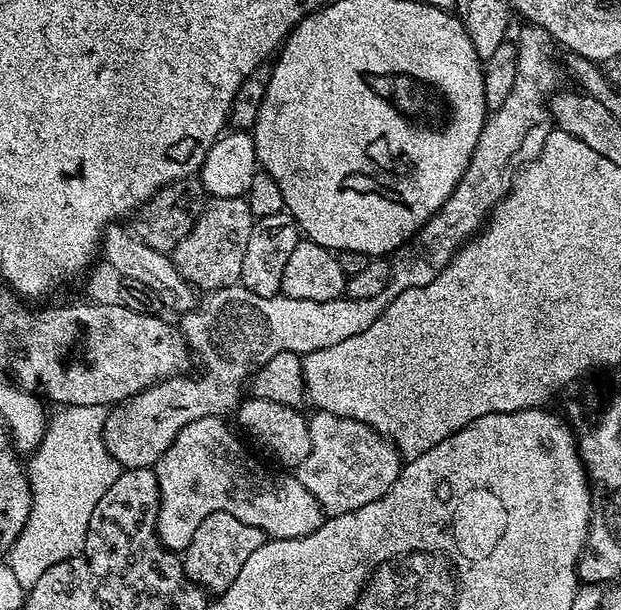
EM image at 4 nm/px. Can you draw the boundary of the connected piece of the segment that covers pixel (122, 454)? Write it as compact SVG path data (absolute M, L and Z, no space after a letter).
M529 23L521 26L523 29L516 36L516 44L518 46L518 66L516 67L516 79L512 83L512 95L508 95L508 99L504 99L504 103L500 103L500 107L493 110L486 118L486 126L480 131L480 139L476 143L476 151L472 151L472 159L468 163L468 167L464 171L464 175L460 179L460 183L456 183L456 187L452 191L452 195L448 195L445 203L436 211L436 215L432 215L432 219L428 219L428 223L424 223L424 227L420 227L420 231L414 234L406 244L395 249L390 261L390 282L388 287L384 287L384 291L380 291L380 295L376 295L372 299L328 299L327 301L309 301L308 299L292 299L291 297L277 296L265 297L264 295L256 295L252 291L248 291L243 285L236 284L232 287L224 287L223 289L213 290L209 295L197 302L193 309L189 309L187 313L181 314L180 328L182 334L186 337L187 343L190 345L190 352L195 358L202 360L202 374L199 377L190 377L191 375L179 375L177 377L169 377L163 381L156 382L155 385L149 385L144 391L140 391L129 401L119 404L117 407L109 410L106 426L102 428L102 441L108 447L108 451L117 459L119 466L122 469L149 469L157 466L158 460L164 455L164 451L168 451L168 447L172 447L172 443L176 439L176 435L180 435L180 431L184 431L184 427L188 427L188 423L196 423L196 419L204 419L205 417L226 417L233 414L238 406L244 400L244 390L247 388L248 382L253 377L254 372L259 369L264 363L268 363L268 359L272 359L272 355L280 355L280 351L292 351L299 355L305 355L323 349L324 347L332 347L336 343L340 343L349 337L360 335L364 331L368 331L368 327L372 327L372 323L376 323L376 319L380 319L380 315L388 306L392 299L399 297L404 291L408 291L412 287L424 287L424 283L432 283L432 279L436 279L436 275L440 275L440 271L444 271L444 267L448 267L448 263L458 254L458 250L471 240L485 226L489 216L494 211L494 207L499 205L502 200L510 194L510 189L514 185L516 176L516 167L521 167L527 161L535 161L540 155L540 151L544 147L544 143L548 139L548 135L552 132L552 118L550 115L550 107L548 98L559 88L558 85L558 69L560 73L560 65L554 62L554 49L556 50L555 42L548 35L548 31L544 31L544 27L532 25Z

